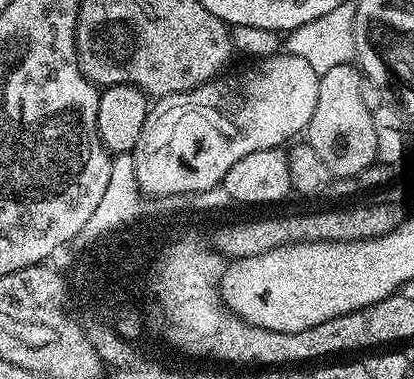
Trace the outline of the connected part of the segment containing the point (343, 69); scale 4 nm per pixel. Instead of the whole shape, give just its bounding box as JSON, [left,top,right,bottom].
[307,63,379,177]

